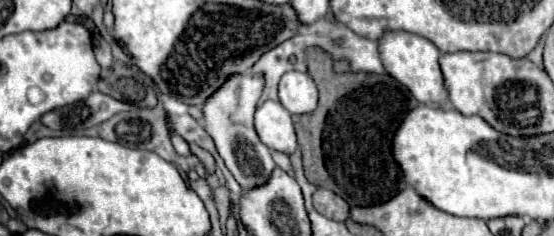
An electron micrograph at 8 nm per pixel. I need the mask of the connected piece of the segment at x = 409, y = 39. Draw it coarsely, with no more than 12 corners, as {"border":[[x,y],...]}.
{"border":[[387,32],[385,70],[421,104],[447,104],[439,50],[423,36]]}

